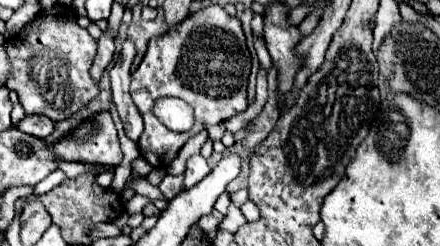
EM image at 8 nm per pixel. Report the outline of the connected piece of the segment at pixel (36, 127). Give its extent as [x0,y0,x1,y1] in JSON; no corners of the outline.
[17,114,55,140]

